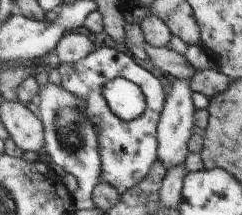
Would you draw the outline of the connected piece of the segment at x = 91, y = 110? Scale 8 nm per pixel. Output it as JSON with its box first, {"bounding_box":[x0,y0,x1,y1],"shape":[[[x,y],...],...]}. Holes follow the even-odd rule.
{"bounding_box":[58,47,168,193],"shape":[[[107,47],[99,48],[74,64],[63,62],[58,71],[61,74],[62,86],[75,97],[85,99],[85,114],[95,126],[99,140],[103,164],[101,180],[124,193],[147,179],[154,163],[158,160],[157,128],[168,96],[162,82],[146,68],[142,68],[132,56],[119,53],[116,48]],[[120,77],[138,84],[147,98],[146,112],[132,122],[122,120],[114,114],[103,93],[106,83]]]}

